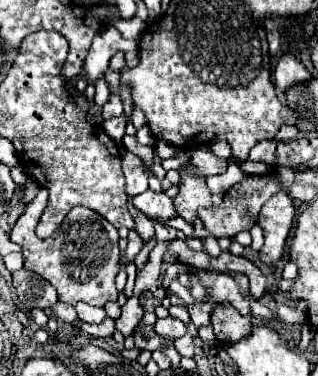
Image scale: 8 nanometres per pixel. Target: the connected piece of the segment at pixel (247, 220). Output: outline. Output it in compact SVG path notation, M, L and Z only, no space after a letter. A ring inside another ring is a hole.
M264 175L264 177L248 177L240 183L236 183L226 195L222 205L214 205L210 209L200 209L198 215L204 223L204 229L214 235L216 239L220 237L234 237L240 231L250 231L250 227L256 223L256 217L260 213L260 207L266 203L266 199L274 193L280 191L280 185L276 181L276 175Z

